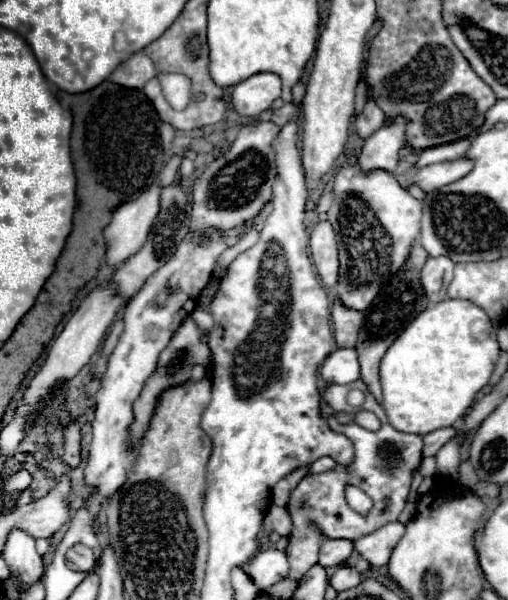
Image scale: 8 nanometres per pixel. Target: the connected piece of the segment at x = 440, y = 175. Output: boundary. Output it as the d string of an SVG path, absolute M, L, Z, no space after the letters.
M467 157L455 159L455 161L443 161L443 163L435 163L435 165L427 165L423 169L411 169L407 175L399 177L401 183L409 183L415 181L425 193L441 189L443 185L449 185L453 181L459 181L461 177L465 177L469 171L473 169L473 161L469 161Z

